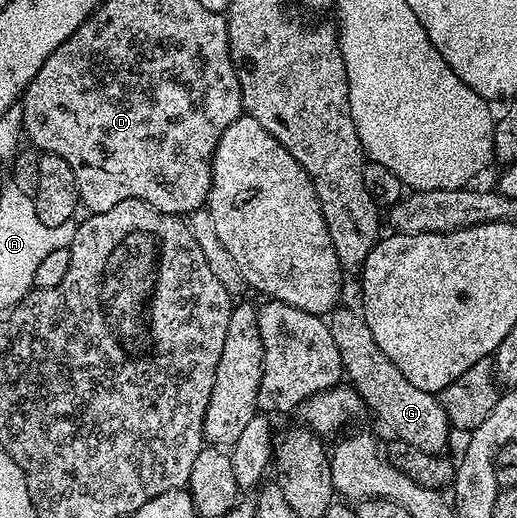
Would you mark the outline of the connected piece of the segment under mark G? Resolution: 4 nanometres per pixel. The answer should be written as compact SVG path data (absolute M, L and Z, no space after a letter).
M338 307L327 317L331 339L335 339L339 347L341 368L348 384L360 395L371 413L373 409L374 415L393 432L396 440L411 443L411 447L419 447L419 451L444 454L451 434L447 411L443 411L440 400L434 394L415 387L415 383L411 383L411 379L407 379L407 375L403 375L403 371L399 371L387 355L383 355L364 316L353 309Z

